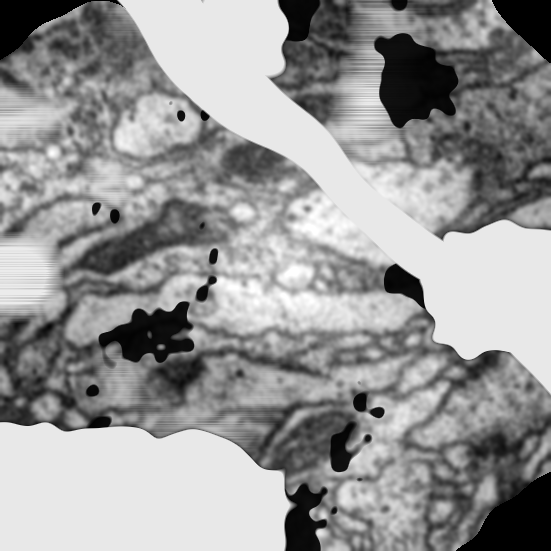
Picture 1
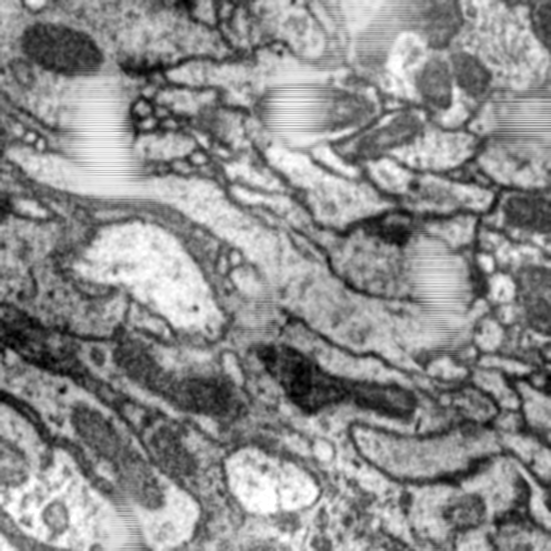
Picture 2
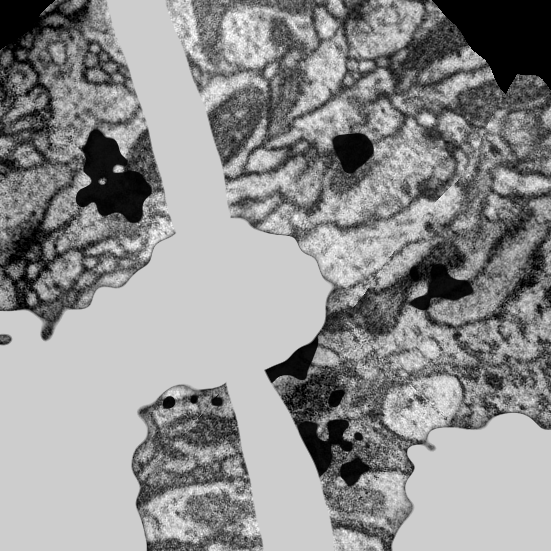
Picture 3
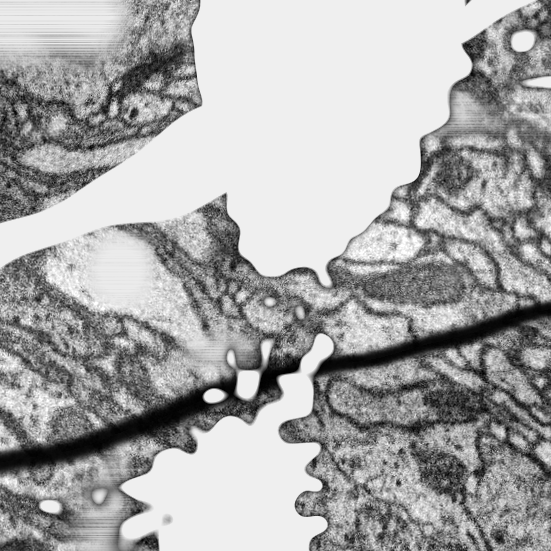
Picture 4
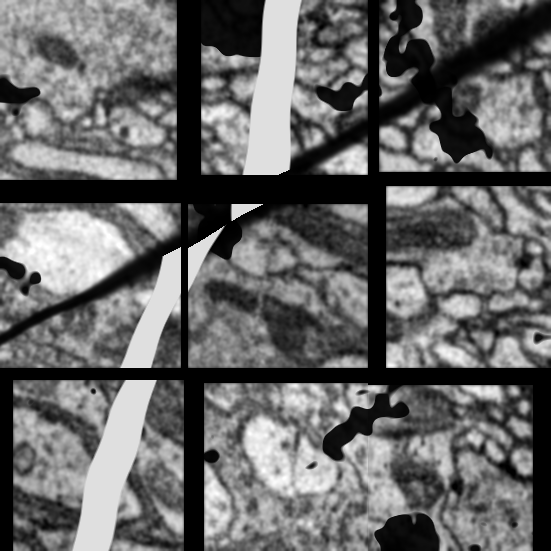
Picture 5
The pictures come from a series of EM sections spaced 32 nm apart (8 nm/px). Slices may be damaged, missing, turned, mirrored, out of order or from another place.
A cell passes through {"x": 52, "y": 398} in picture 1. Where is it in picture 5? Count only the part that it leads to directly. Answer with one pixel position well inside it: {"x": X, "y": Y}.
{"x": 534, "y": 272}

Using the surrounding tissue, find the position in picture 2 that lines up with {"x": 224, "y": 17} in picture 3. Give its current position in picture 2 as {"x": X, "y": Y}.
{"x": 403, "y": 31}

